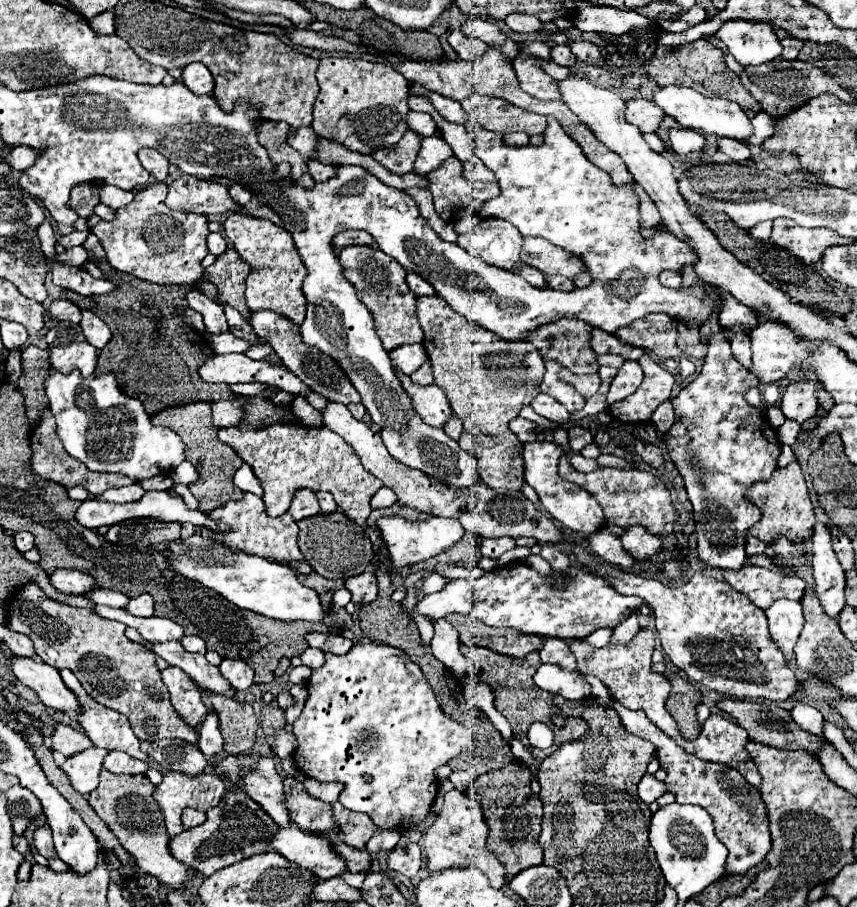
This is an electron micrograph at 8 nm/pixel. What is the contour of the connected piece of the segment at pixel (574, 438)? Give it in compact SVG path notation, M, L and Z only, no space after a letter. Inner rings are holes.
M572 425L568 431L568 445L570 445L570 453L580 453L580 445L586 445L588 441L592 441L592 435L588 429L580 427L580 425Z

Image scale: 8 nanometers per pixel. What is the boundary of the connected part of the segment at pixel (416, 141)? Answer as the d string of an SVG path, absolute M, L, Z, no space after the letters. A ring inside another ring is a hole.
M408 131L400 143L378 149L376 153L372 153L372 157L380 165L384 165L388 171L392 171L396 175L404 175L414 169L414 161L416 161L420 143L422 143L422 137L414 131Z

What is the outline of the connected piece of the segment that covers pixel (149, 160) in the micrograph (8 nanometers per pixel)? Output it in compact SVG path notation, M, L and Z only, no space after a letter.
M140 149L138 157L140 157L140 163L144 165L144 169L150 171L156 181L164 181L164 179L168 177L170 163L168 163L168 159L162 157L162 153L158 153L156 149Z

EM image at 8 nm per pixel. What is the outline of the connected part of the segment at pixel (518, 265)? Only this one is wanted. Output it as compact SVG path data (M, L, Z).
M496 217L482 219L482 221L476 225L476 229L460 235L458 243L460 243L468 253L478 255L480 259L488 261L490 265L522 275L522 277L524 277L528 283L532 283L534 287L544 287L544 289L548 287L548 285L546 285L546 277L544 277L538 269L532 269L530 265L524 265L524 263L520 261L520 249L522 249L524 237L520 235L520 231L518 231L512 223L508 223L508 221L504 221L504 219L496 219Z

